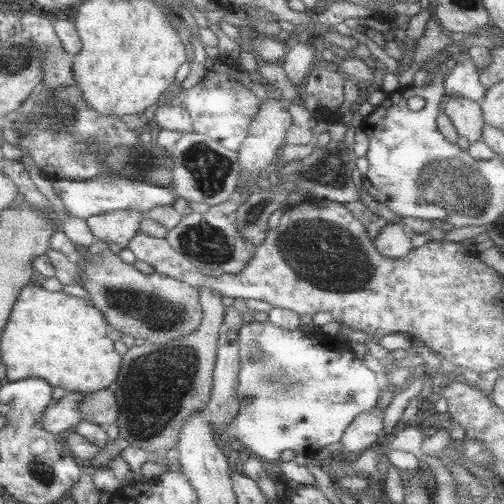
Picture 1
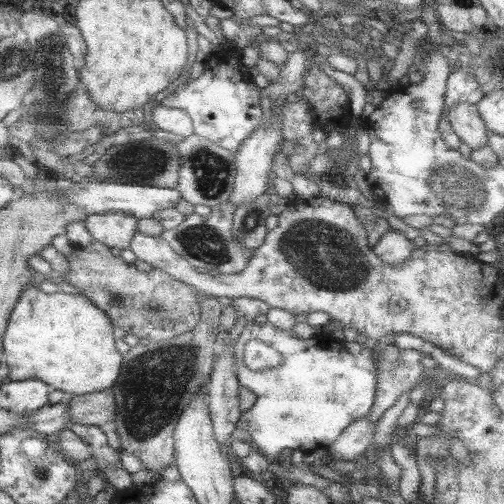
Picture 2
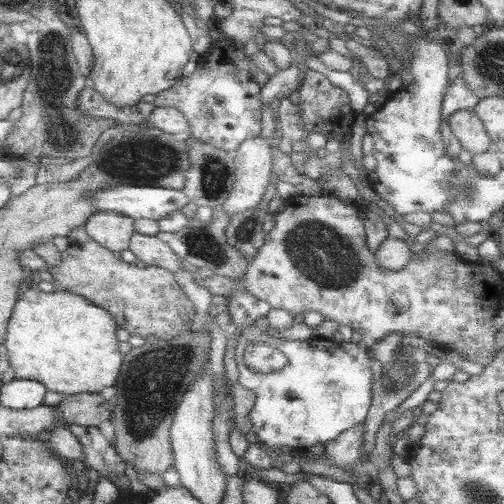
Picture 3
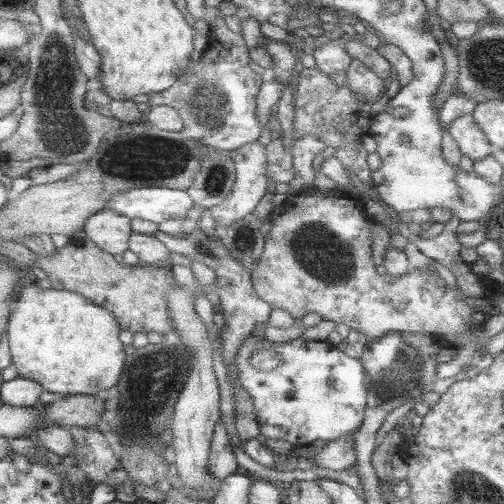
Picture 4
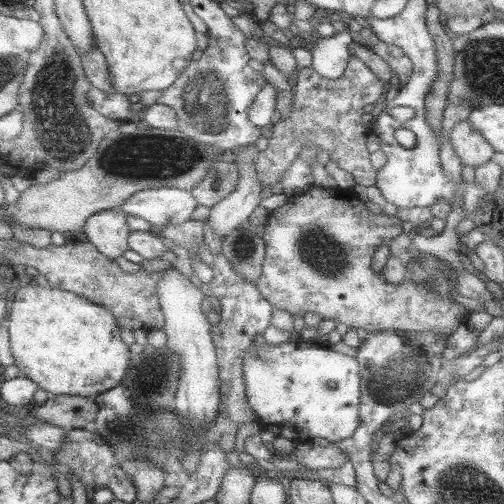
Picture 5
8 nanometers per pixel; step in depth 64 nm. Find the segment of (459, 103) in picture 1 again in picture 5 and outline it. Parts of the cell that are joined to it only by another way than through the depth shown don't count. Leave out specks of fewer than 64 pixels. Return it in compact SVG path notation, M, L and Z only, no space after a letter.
M469 120L461 122L455 130L451 130L449 140L451 140L457 156L461 158L461 164L469 166L473 170L491 162L493 156L497 154L495 148L479 134L479 130L475 130L475 126L471 126Z

